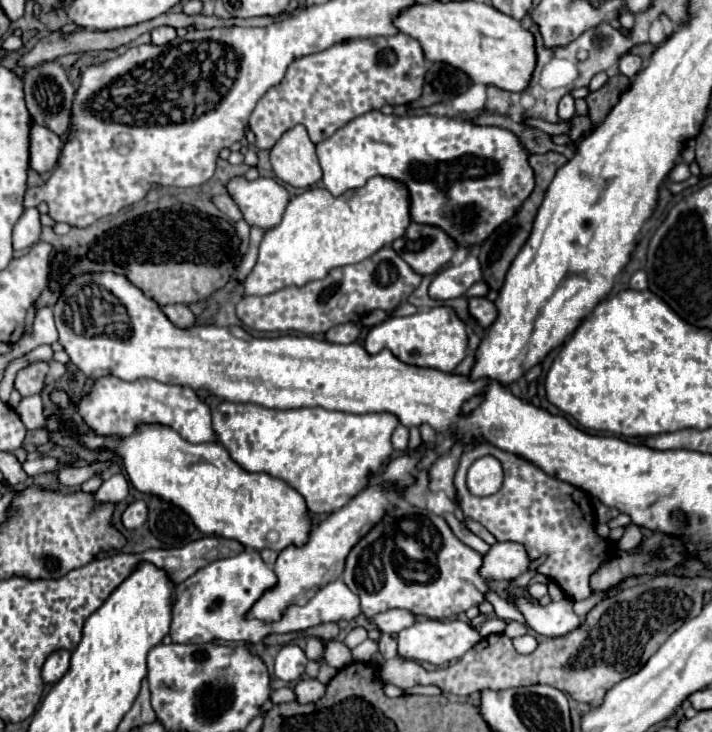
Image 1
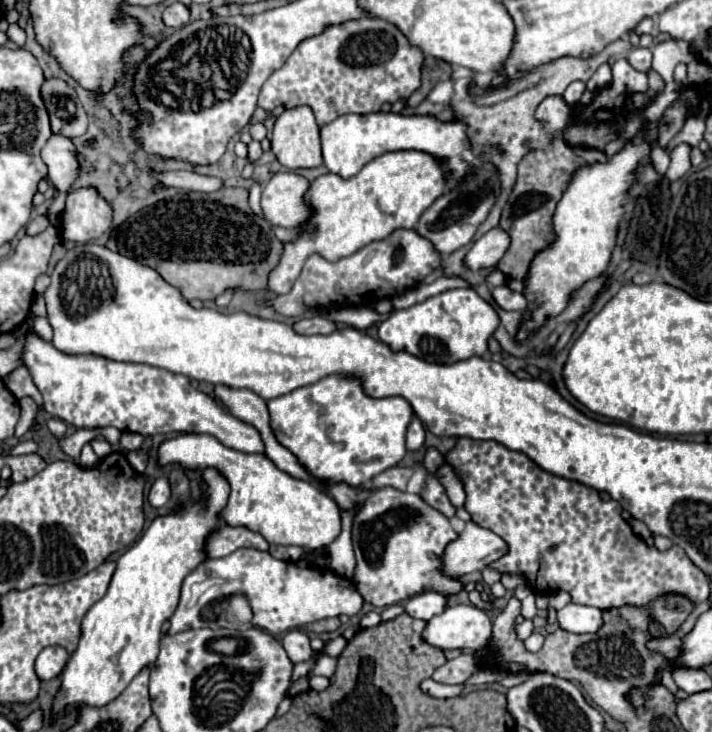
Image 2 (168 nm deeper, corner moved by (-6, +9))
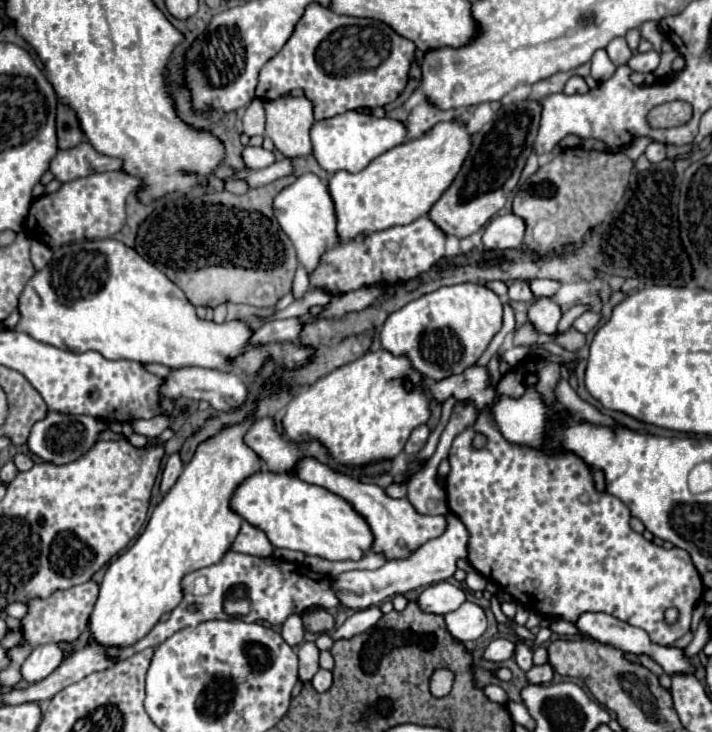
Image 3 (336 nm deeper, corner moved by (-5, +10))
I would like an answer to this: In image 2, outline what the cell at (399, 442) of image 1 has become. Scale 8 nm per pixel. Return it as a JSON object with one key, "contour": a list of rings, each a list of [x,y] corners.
{"contour":[[[415,417],[407,429],[407,449],[419,449],[425,441],[425,427],[423,423]]]}

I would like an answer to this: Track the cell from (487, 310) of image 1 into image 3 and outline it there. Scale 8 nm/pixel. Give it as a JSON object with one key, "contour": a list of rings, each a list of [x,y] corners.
{"contour":[[[512,282],[508,286],[508,298],[514,300],[514,302],[528,302],[534,296],[532,296],[532,292],[530,292],[530,288],[528,288],[526,282]]]}

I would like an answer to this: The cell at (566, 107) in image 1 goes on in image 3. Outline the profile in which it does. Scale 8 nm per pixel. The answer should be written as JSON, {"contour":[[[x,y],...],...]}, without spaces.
{"contour":[[[572,76],[572,78],[566,82],[564,94],[578,94],[578,92],[588,92],[588,86],[586,86],[586,82],[584,82],[582,76]]]}

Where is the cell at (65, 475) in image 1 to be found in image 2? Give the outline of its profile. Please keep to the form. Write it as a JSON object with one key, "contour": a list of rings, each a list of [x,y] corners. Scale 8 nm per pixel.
{"contour":[[[123,433],[121,443],[115,445],[113,451],[121,451],[121,449],[129,449],[129,451],[133,451],[133,449],[139,449],[143,441],[145,441],[145,437],[139,435],[139,433]]]}

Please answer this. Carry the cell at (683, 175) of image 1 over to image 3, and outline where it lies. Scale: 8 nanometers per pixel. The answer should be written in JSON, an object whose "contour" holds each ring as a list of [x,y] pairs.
{"contour":[[[652,142],[648,148],[646,148],[646,154],[644,154],[650,162],[662,162],[666,158],[666,146],[660,144],[660,142]]]}

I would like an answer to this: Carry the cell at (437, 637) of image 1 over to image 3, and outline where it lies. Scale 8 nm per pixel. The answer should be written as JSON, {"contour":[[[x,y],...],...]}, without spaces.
{"contour":[[[464,602],[458,610],[444,616],[446,630],[458,642],[478,640],[486,632],[486,614],[474,602]]]}

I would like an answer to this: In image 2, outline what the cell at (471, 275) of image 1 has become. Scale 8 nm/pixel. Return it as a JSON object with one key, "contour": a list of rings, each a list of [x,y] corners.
{"contour":[[[493,227],[473,243],[465,261],[471,267],[471,271],[477,271],[481,267],[497,265],[499,259],[505,255],[509,243],[511,243],[511,239],[507,237],[507,231],[499,229],[499,227]]]}

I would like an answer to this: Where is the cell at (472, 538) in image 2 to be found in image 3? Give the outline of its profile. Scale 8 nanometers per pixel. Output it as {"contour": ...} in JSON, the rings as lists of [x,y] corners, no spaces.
{"contour":[[[446,514],[446,520],[448,520],[446,532],[434,540],[428,540],[414,556],[410,556],[406,560],[386,562],[384,566],[380,566],[376,570],[352,570],[352,572],[344,572],[344,574],[332,578],[334,592],[338,592],[338,596],[342,596],[342,606],[348,606],[354,610],[364,610],[364,608],[376,606],[378,602],[382,602],[388,596],[424,588],[424,586],[452,578],[456,572],[456,562],[462,558],[468,558],[470,534],[468,534],[466,526],[454,514]]]}

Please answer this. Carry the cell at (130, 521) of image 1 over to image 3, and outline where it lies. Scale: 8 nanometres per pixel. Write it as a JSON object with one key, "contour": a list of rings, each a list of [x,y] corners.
{"contour":[[[172,454],[164,466],[164,472],[162,472],[162,482],[160,482],[160,494],[164,496],[178,480],[182,472],[182,462],[180,462],[180,456],[178,454]]]}

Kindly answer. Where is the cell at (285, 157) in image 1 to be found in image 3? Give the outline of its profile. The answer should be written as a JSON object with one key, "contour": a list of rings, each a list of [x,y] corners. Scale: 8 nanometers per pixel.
{"contour":[[[278,98],[266,102],[266,136],[272,138],[274,146],[290,160],[294,158],[306,158],[312,154],[312,140],[310,140],[310,128],[314,126],[314,114],[312,104],[306,98]]]}

